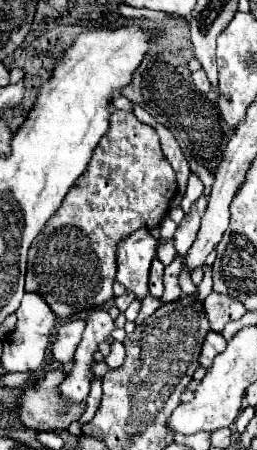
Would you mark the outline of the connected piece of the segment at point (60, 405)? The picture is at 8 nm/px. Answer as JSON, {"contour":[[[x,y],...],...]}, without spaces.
{"contour":[[[51,368],[45,372],[45,376],[39,380],[39,384],[29,384],[25,386],[19,402],[17,402],[17,410],[19,410],[19,420],[23,426],[37,430],[37,432],[55,432],[55,430],[67,430],[71,422],[79,420],[79,416],[85,412],[85,404],[69,404],[61,398],[59,392],[59,384],[67,378],[67,372],[59,370],[59,368]]]}

